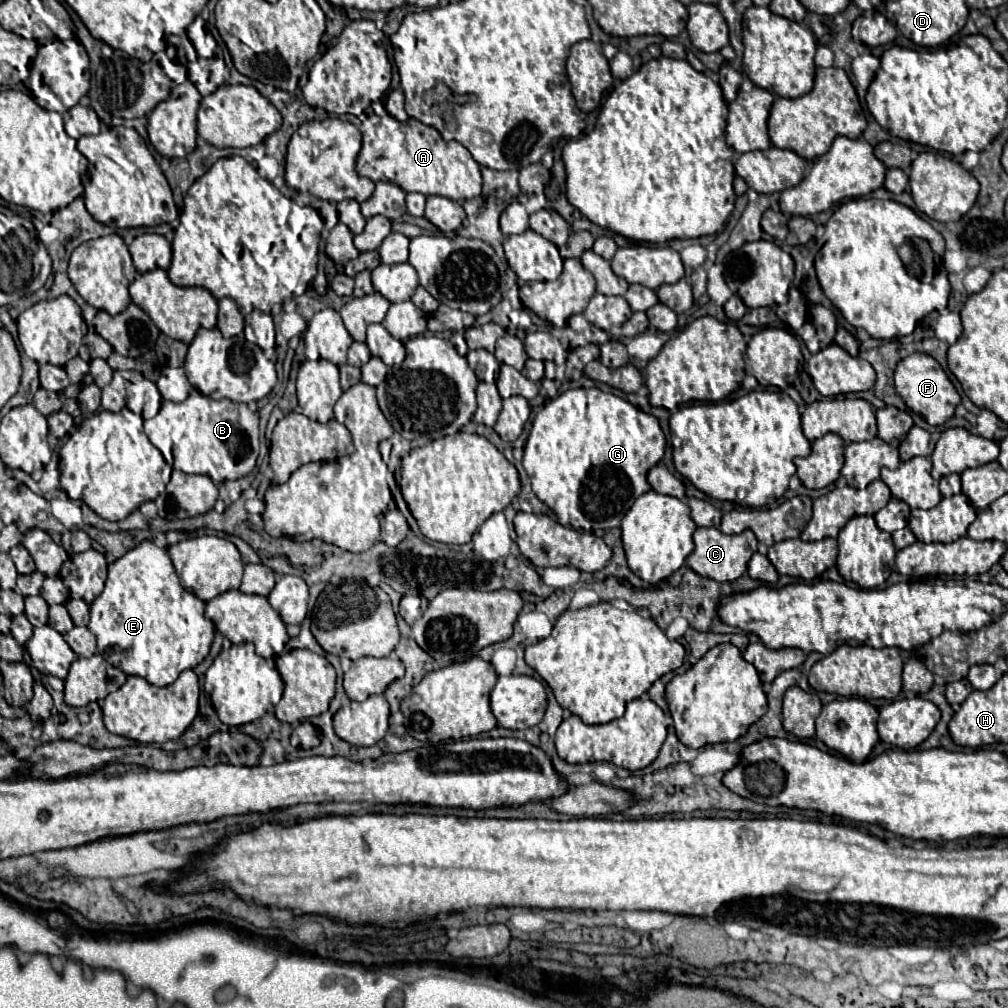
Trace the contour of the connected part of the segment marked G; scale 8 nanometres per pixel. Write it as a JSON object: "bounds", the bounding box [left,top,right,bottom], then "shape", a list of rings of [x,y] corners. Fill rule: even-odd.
{"bounds":[523,388,665,532],"shape":[[[577,388],[549,400],[543,410],[537,412],[525,444],[523,468],[531,478],[533,492],[555,512],[559,524],[597,532],[619,526],[627,508],[631,508],[643,492],[651,490],[647,472],[663,458],[663,452],[665,436],[655,416],[599,388]]]}

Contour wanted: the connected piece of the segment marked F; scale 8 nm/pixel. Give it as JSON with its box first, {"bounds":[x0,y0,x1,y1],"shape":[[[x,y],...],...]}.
{"bounds":[895,352,961,426],"shape":[[[915,352],[907,358],[903,358],[899,362],[899,368],[895,368],[895,388],[897,388],[899,396],[905,400],[905,404],[915,414],[921,414],[927,420],[927,424],[931,424],[931,426],[945,424],[953,416],[957,404],[961,402],[959,392],[951,384],[951,380],[947,378],[947,374],[939,366],[939,362],[935,358],[931,358],[929,354]]]}

